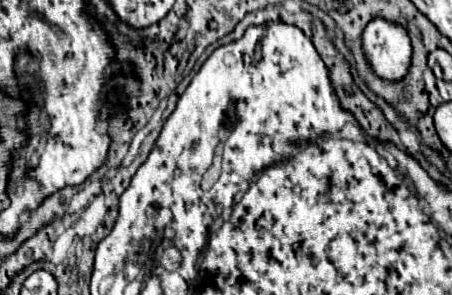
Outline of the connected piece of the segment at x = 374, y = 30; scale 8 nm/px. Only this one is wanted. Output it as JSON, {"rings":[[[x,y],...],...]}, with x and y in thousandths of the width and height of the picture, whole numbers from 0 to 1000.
{"rings":[[[825,64],[803,105],[803,166],[825,241],[843,268],[878,275],[900,254],[909,214],[909,146],[887,85]]]}

